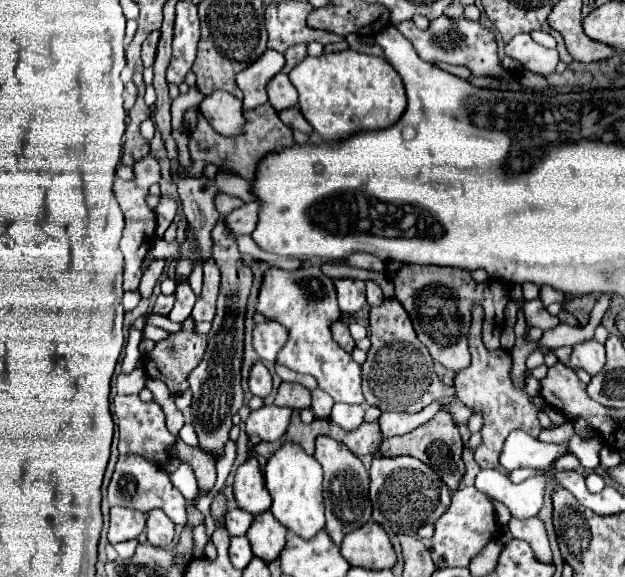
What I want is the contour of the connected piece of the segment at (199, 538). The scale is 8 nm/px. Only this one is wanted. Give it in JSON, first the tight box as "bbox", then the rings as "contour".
{"bbox":[193,521,209,558],"contour":[[[204,521],[194,528],[193,537],[194,537],[193,558],[204,557],[204,547],[209,541],[209,537],[206,535]]]}

